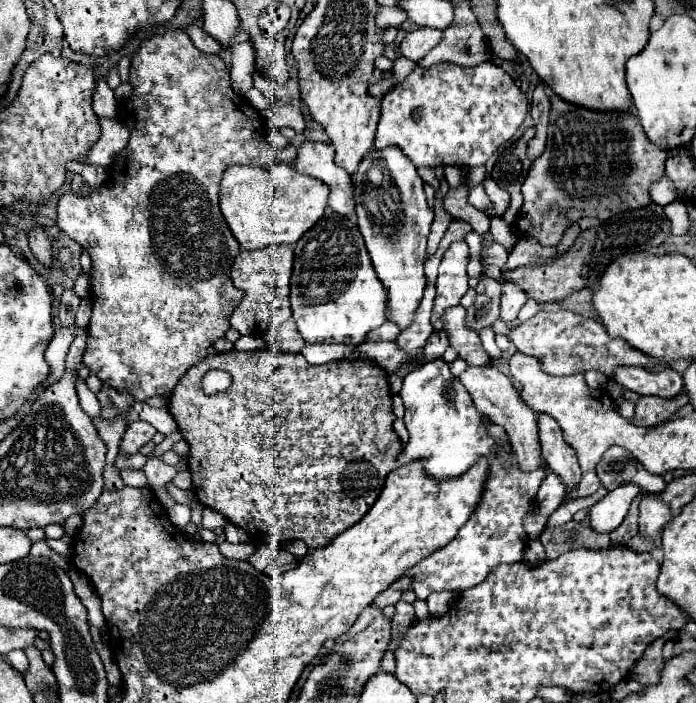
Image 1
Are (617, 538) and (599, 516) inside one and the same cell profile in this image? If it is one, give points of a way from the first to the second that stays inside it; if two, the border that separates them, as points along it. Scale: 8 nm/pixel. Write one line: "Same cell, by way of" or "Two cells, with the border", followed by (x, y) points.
Two cells, with the border (609, 533), (622, 524), (624, 518), (628, 515), (631, 503), (637, 498), (641, 489)

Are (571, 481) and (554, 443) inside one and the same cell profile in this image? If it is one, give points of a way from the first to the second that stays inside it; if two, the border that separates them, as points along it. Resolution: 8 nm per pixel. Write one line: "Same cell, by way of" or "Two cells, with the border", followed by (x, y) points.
Same cell, by way of (560, 462)

